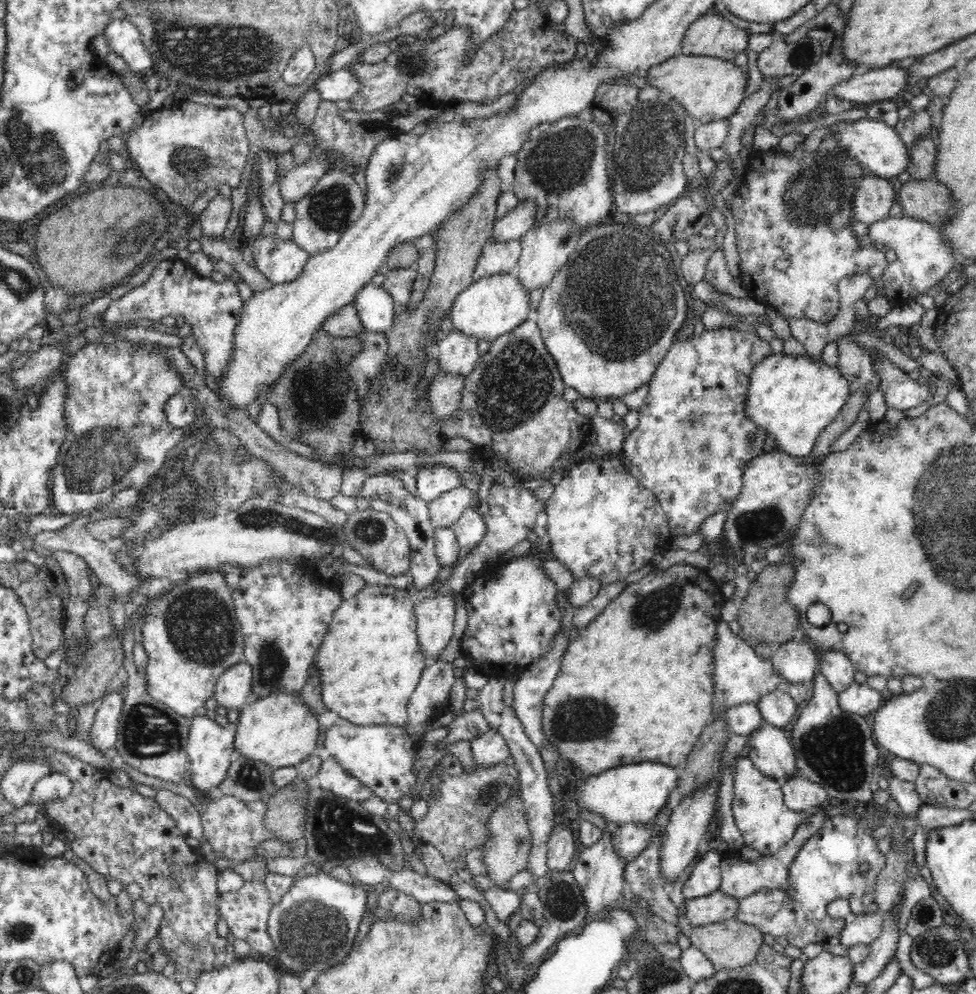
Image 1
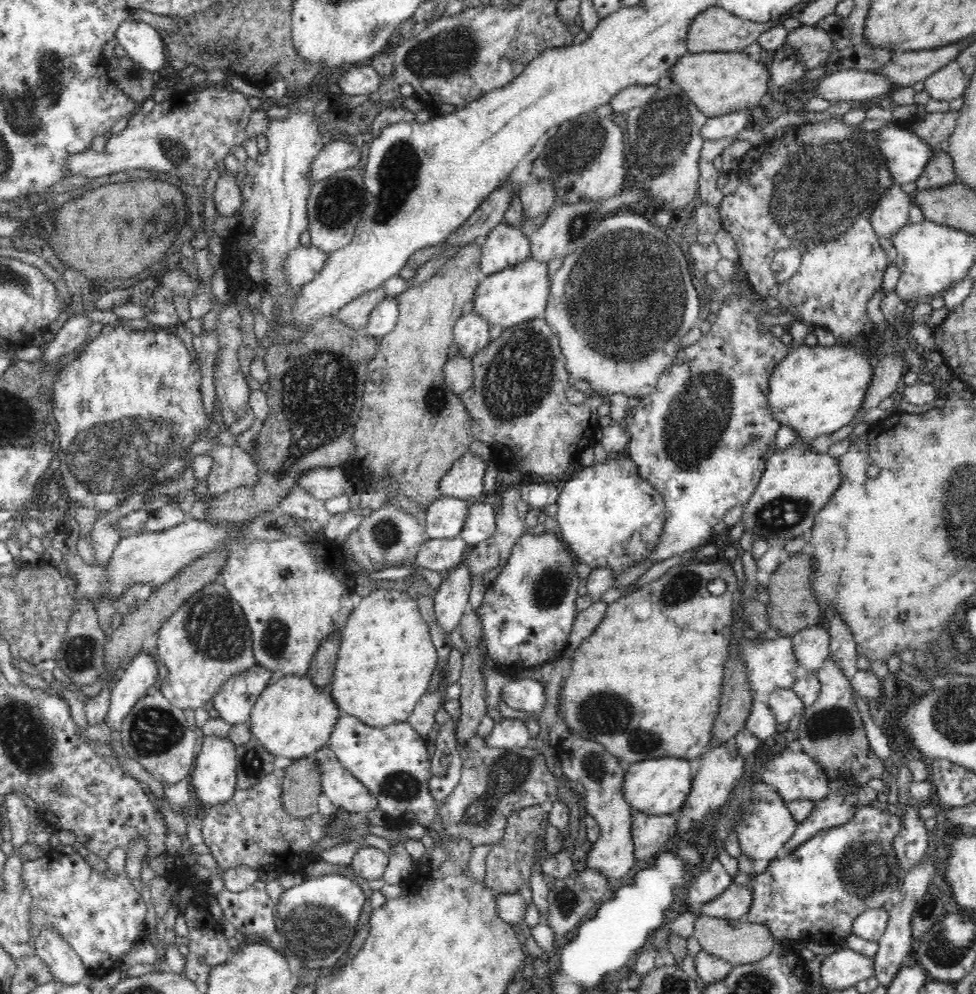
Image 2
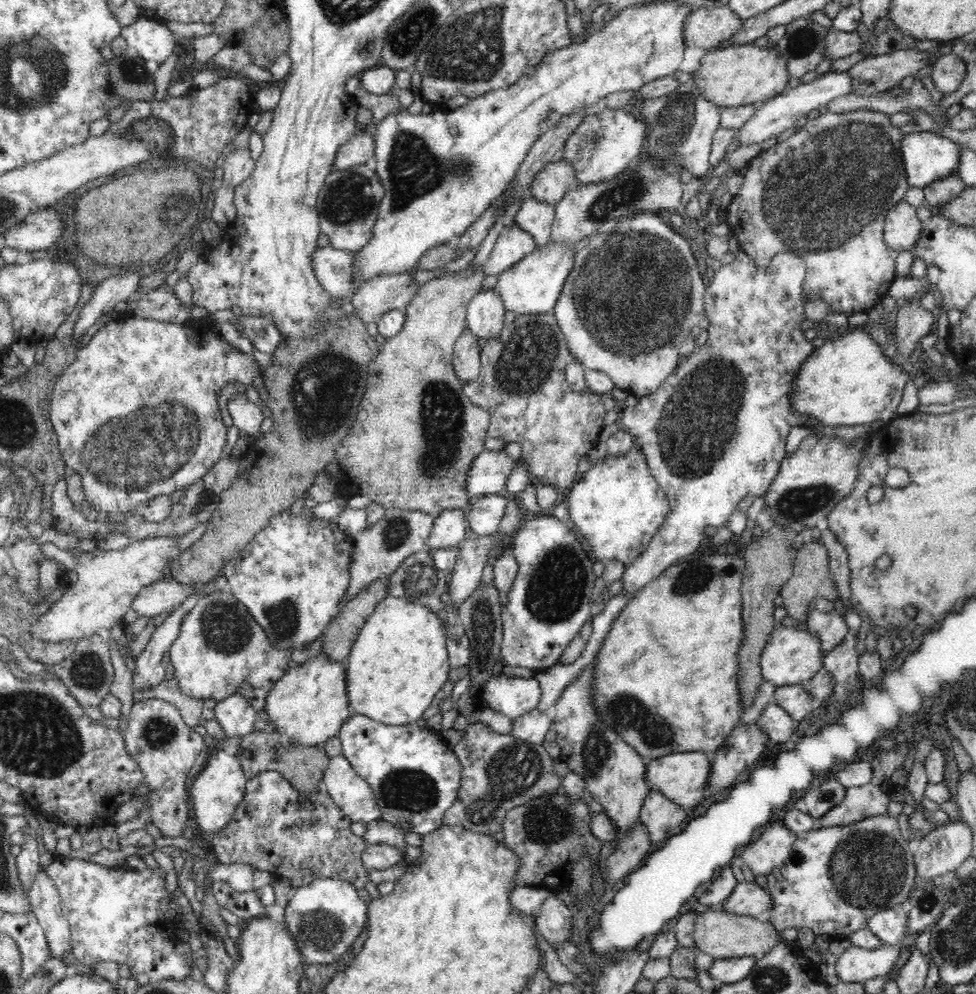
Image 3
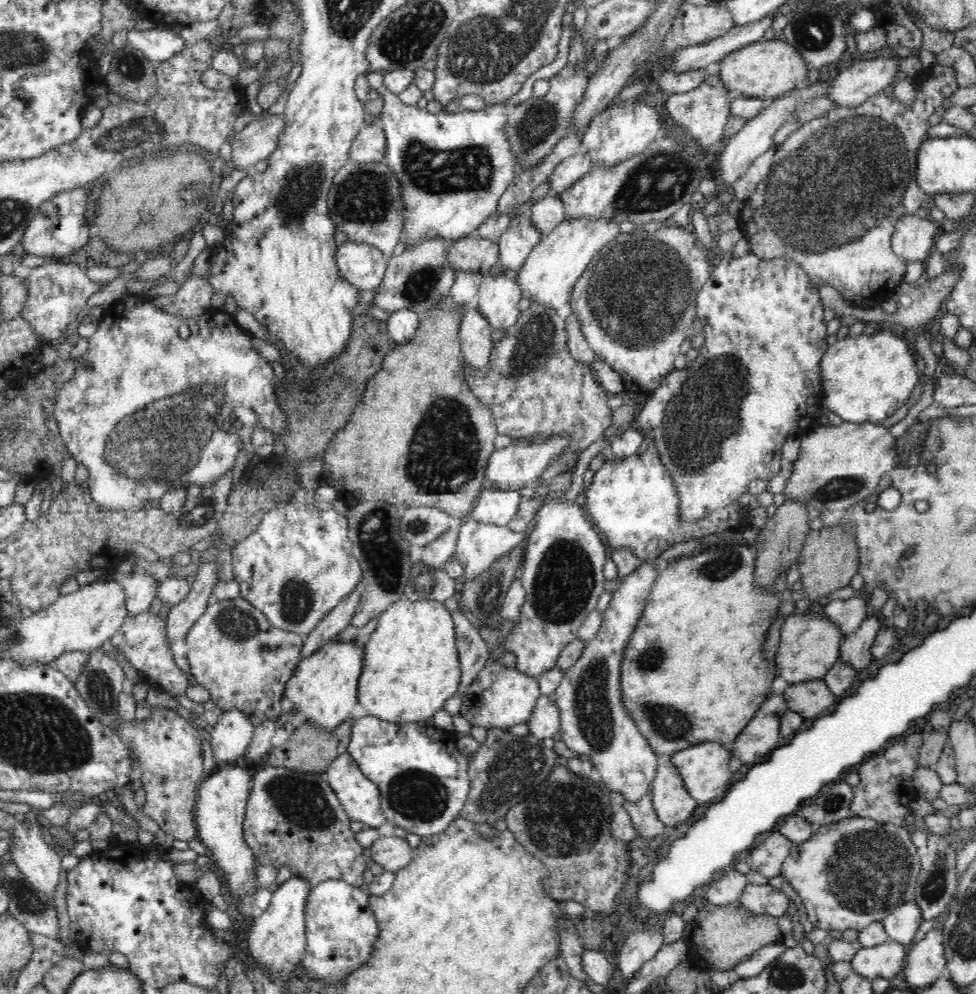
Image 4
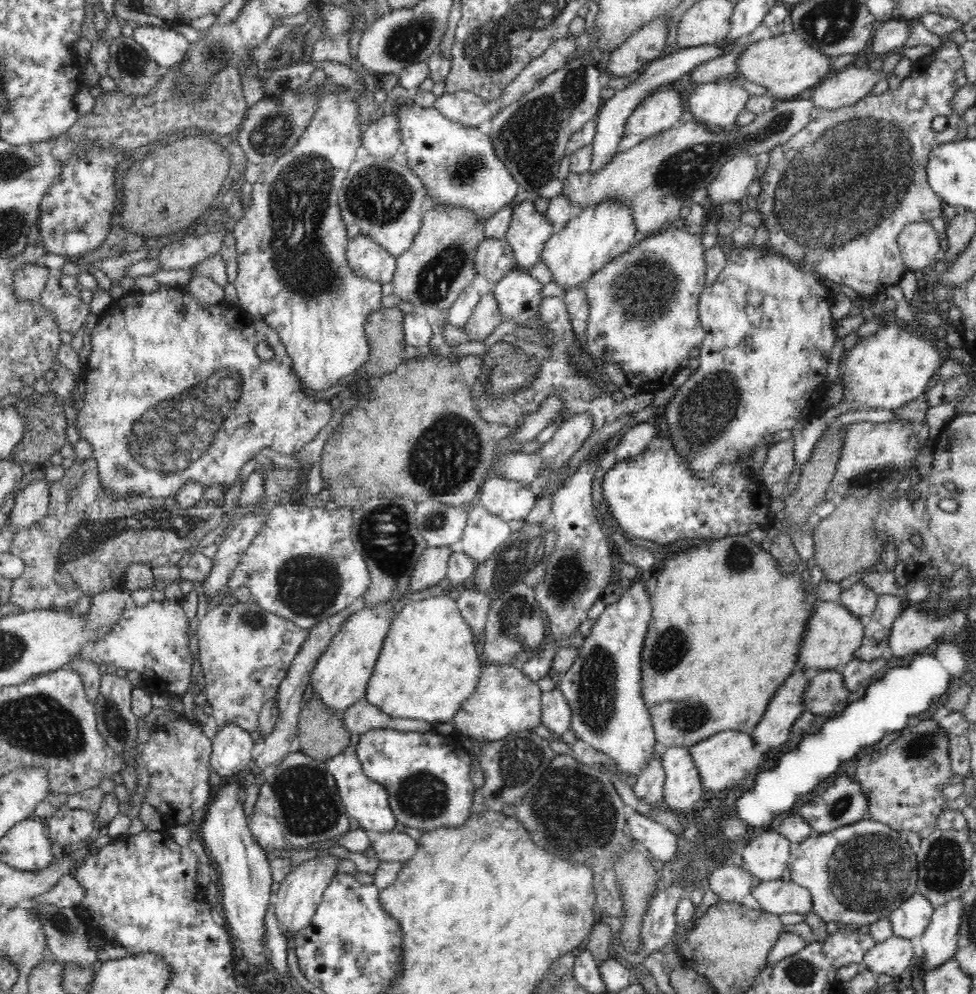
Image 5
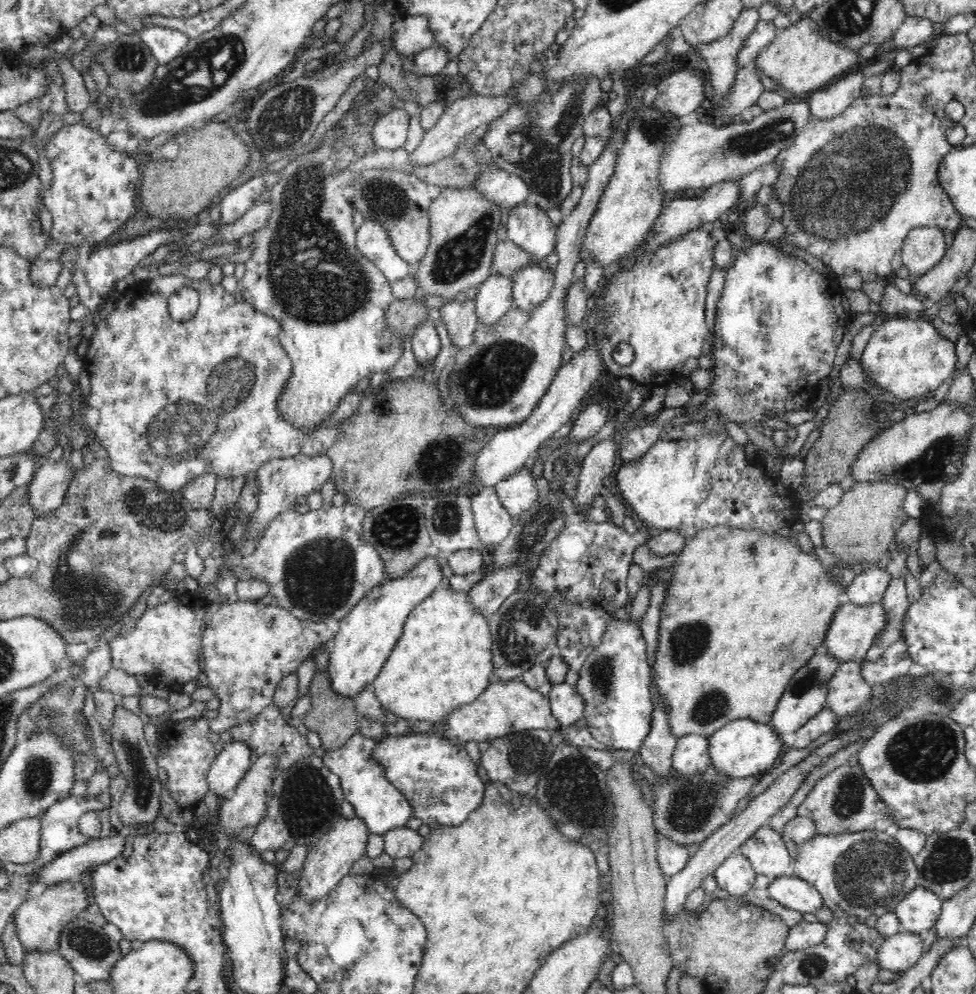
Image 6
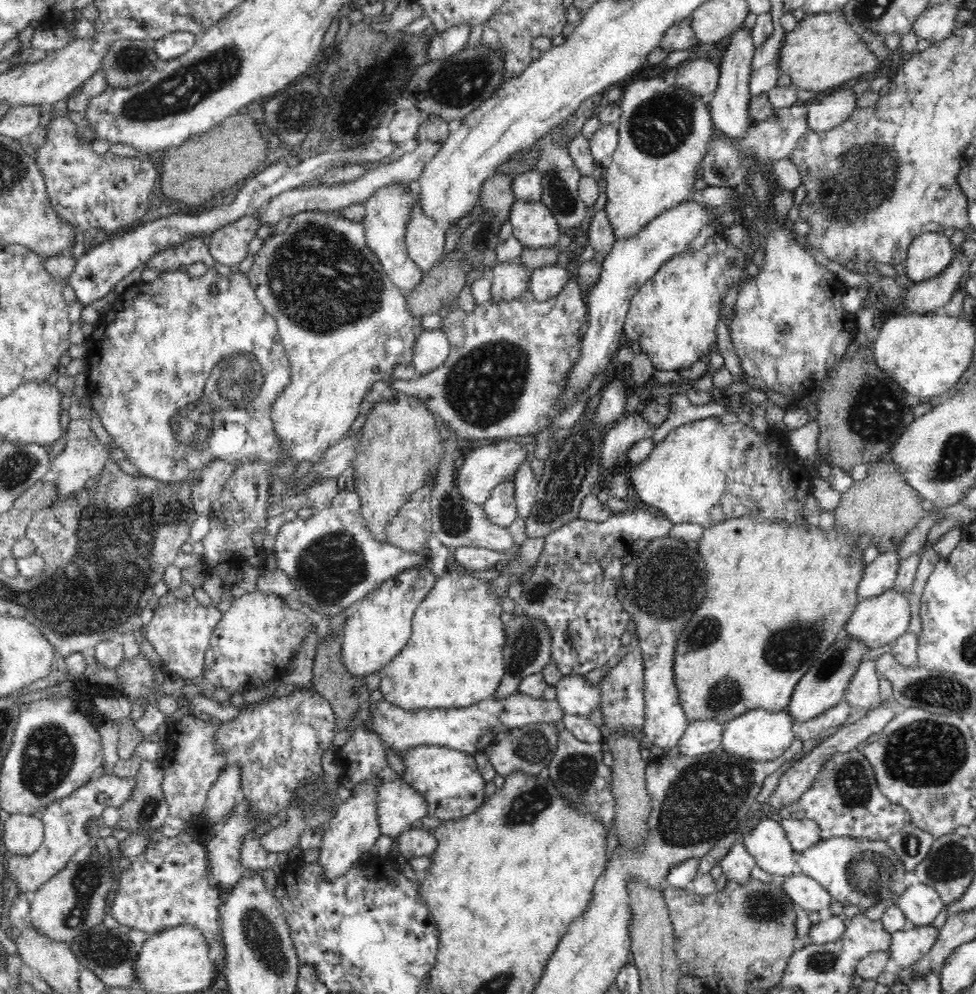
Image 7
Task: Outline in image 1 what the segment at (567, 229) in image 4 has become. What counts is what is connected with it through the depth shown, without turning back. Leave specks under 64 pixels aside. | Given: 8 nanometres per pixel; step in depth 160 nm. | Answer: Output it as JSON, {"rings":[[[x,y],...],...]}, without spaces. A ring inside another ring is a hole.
{"rings":[[[500,273],[485,276],[475,280],[462,294],[458,294],[452,310],[450,310],[451,328],[456,327],[479,339],[492,343],[498,336],[512,332],[528,320],[532,310],[531,290],[526,287],[518,276],[510,273]]]}

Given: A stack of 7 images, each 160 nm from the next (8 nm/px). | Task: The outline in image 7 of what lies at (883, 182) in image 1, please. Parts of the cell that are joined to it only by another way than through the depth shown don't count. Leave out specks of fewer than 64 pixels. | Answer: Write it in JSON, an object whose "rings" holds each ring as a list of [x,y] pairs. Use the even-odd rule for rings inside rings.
{"rings":[[[928,232],[914,238],[908,248],[904,263],[906,275],[903,282],[924,283],[940,276],[950,266],[956,249],[944,233]]]}

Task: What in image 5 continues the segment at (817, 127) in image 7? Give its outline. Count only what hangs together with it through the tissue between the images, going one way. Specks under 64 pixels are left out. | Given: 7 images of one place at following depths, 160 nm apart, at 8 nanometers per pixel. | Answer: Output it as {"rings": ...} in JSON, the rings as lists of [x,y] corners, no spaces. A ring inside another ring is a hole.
{"rings":[[[850,66],[817,85],[807,97],[816,108],[836,110],[862,100],[883,78],[888,78],[883,69]]]}

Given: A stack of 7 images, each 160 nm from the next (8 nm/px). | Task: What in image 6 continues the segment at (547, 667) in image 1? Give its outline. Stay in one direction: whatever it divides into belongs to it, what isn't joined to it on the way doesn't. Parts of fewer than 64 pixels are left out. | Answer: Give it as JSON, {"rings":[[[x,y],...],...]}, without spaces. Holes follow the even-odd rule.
{"rings":[[[519,677],[510,682],[491,682],[478,700],[454,709],[439,721],[413,719],[406,734],[435,736],[450,744],[463,746],[468,742],[490,743],[495,738],[513,732],[530,729],[555,731],[558,728],[561,728],[560,719],[552,712],[549,698],[539,690],[528,688]]]}

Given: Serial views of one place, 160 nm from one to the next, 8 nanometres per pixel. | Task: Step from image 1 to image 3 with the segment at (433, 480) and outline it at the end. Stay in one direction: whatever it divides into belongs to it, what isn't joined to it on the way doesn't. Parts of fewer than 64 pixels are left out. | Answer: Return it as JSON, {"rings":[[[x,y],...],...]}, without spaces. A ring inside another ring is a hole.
{"rings":[[[505,449],[488,450],[476,460],[469,472],[470,496],[505,493],[508,478],[518,468],[518,460],[514,460]]]}

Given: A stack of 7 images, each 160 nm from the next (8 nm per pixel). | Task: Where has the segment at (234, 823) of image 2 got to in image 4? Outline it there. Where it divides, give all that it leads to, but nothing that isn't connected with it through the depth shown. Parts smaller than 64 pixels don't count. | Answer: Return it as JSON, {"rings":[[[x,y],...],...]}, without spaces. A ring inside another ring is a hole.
{"rings":[[[265,765],[253,775],[252,781],[244,829],[246,841],[254,850],[258,862],[279,869],[288,866],[292,877],[304,878],[310,881],[313,887],[326,880],[344,880],[353,886],[362,886],[369,860],[364,856],[364,849],[356,843],[356,834],[350,827],[351,818],[330,786],[326,772],[304,772]]]}

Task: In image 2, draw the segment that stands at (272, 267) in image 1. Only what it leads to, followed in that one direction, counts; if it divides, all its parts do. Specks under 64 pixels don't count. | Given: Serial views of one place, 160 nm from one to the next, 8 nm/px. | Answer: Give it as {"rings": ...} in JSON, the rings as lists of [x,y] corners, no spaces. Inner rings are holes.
{"rings":[[[300,245],[288,260],[286,266],[286,275],[289,276],[290,286],[300,286],[311,282],[316,278],[318,272],[326,266],[328,262],[329,252],[326,252],[318,247]]]}

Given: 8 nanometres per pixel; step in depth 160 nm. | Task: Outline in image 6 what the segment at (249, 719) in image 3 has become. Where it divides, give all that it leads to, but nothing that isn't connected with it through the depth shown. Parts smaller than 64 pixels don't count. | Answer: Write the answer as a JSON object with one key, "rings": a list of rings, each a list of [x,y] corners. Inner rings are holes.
{"rings":[[[232,739],[224,744],[207,776],[210,792],[220,801],[225,800],[233,794],[251,765],[250,749],[245,743]]]}

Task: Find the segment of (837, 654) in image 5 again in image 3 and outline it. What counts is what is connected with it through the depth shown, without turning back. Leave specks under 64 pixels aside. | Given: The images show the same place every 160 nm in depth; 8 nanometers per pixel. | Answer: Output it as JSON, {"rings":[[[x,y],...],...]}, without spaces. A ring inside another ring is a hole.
{"rings":[[[788,622],[777,625],[774,633],[761,656],[761,671],[763,680],[772,682],[776,687],[803,683],[808,685],[824,668],[826,650],[822,647],[822,639],[809,630],[792,628]]]}

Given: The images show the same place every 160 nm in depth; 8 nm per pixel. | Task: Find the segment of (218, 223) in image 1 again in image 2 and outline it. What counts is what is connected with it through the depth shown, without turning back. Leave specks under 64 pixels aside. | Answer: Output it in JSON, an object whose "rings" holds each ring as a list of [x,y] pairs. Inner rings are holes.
{"rings":[[[226,170],[222,176],[217,179],[217,185],[214,194],[214,205],[221,216],[236,216],[241,209],[242,193],[238,186],[236,174]]]}

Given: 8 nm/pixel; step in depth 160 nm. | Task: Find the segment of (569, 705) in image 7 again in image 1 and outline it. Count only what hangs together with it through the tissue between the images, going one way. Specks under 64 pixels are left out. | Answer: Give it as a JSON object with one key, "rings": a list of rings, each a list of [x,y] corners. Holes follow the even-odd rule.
{"rings":[[[498,727],[489,729],[480,737],[470,741],[474,751],[474,762],[480,765],[493,765],[507,759],[510,754],[510,745]]]}

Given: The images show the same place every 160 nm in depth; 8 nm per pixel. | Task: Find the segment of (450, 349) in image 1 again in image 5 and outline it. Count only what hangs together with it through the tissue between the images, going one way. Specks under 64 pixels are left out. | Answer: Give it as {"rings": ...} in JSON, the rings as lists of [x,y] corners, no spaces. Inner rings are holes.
{"rings":[[[520,268],[498,280],[493,291],[500,303],[504,320],[512,320],[518,324],[527,324],[532,316],[536,316],[546,298],[544,284],[532,278],[528,270]]]}

